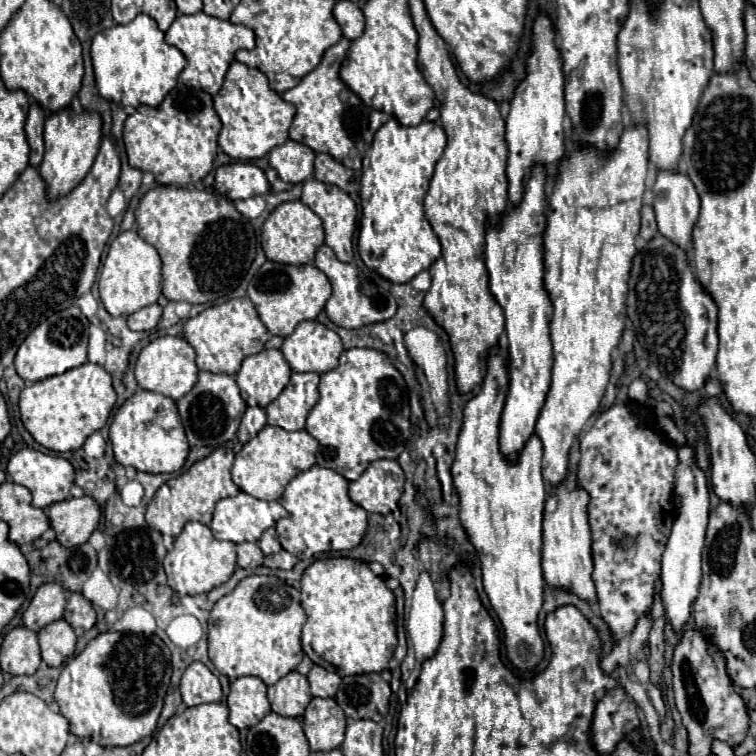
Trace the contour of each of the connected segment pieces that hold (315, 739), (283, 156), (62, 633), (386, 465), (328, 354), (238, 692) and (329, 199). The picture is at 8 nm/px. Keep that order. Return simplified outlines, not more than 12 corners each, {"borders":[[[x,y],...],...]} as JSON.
{"borders":[[[311,698],[303,730],[313,752],[339,748],[345,714],[333,698]],[[287,140],[269,152],[271,168],[291,184],[313,176],[315,152]],[[67,620],[39,630],[41,658],[61,666],[75,652],[77,636]],[[375,460],[349,482],[368,513],[399,508],[405,474],[397,460]],[[305,320],[281,352],[293,372],[337,368],[343,344],[337,332]],[[257,676],[231,682],[229,722],[251,728],[271,712]],[[311,178],[301,202],[323,220],[325,244],[353,260],[357,206],[333,184]]]}

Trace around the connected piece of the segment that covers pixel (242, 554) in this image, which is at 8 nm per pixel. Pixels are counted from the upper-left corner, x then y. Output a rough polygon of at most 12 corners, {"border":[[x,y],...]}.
{"border":[[257,544],[237,546],[237,566],[263,566],[263,552]]}

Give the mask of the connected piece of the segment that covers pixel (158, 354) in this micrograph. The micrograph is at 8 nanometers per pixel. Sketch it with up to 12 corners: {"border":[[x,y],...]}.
{"border":[[161,336],[139,352],[141,388],[179,400],[197,382],[195,350]]}

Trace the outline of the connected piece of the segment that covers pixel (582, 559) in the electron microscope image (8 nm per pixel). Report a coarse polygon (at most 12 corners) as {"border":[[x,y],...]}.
{"border":[[573,476],[543,514],[547,586],[597,602],[589,496]]}

